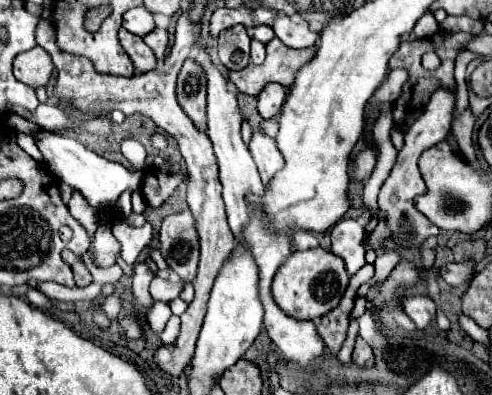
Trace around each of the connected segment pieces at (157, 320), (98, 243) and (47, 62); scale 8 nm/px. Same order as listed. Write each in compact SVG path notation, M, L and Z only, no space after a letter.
M154 302L150 306L150 310L146 312L148 314L146 320L148 320L148 324L150 324L150 328L152 328L154 334L158 334L166 326L166 310L168 310L166 302Z
M98 226L94 244L92 244L92 252L94 252L94 260L98 266L108 268L108 266L116 264L116 258L120 256L120 242L114 238L110 228Z
M40 46L32 48L30 52L22 52L14 60L14 76L28 84L30 88L40 88L46 86L50 76L52 76L54 64L48 56L48 52Z

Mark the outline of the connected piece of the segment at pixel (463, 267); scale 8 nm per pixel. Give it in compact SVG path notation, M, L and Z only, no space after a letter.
M452 262L452 264L444 264L440 266L440 278L450 284L450 286L460 286L462 282L468 282L474 274L474 264L472 262Z

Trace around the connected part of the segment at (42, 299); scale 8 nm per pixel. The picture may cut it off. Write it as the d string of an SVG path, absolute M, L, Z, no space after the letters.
M28 290L28 292L26 292L26 298L28 298L28 302L30 302L32 306L36 306L36 308L46 308L46 306L50 306L50 300L48 300L44 294L40 294L38 290Z

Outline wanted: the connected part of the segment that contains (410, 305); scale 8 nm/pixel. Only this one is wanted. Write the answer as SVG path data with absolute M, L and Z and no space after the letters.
M400 296L400 304L418 330L424 330L436 318L436 306L428 296Z

